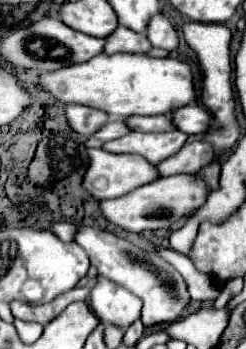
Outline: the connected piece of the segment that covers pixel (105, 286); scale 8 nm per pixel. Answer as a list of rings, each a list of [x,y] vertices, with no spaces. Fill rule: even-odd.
[[[98,276],[98,284],[90,294],[90,306],[102,322],[114,324],[118,328],[128,328],[140,318],[142,300],[138,300],[128,290],[122,290],[122,286]]]

